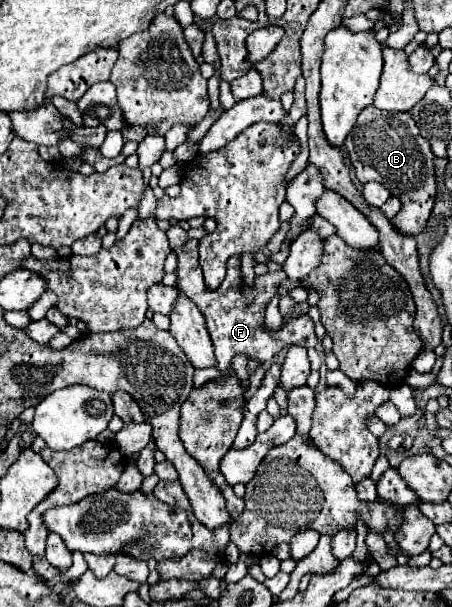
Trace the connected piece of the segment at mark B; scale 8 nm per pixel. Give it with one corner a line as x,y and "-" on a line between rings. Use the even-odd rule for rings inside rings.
375,106
361,110
355,130
345,140
351,164
359,182
383,182
383,186
403,202
401,212
391,220
393,226
409,236
419,234
431,214
435,200
435,168
429,142
419,134
409,112
385,112

